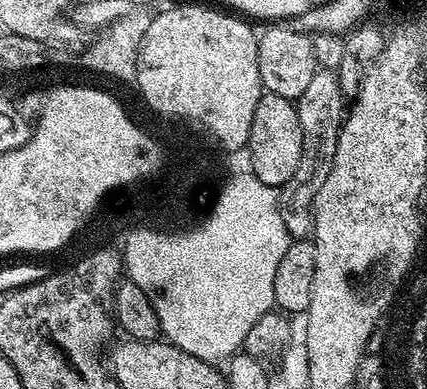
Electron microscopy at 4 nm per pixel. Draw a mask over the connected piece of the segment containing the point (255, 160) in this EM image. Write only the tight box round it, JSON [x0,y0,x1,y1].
[247,92,303,189]

